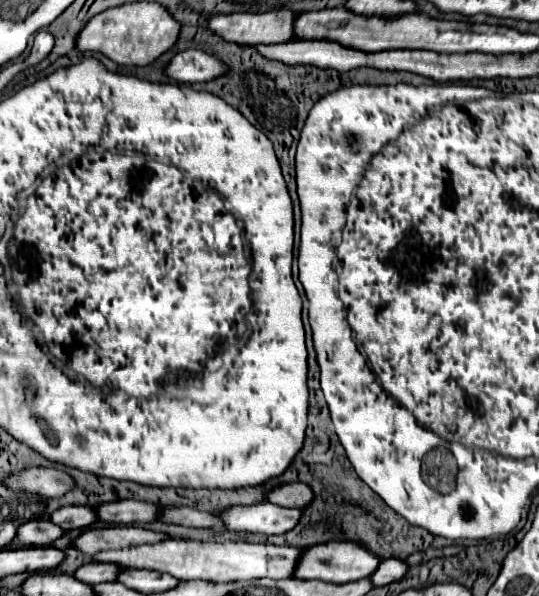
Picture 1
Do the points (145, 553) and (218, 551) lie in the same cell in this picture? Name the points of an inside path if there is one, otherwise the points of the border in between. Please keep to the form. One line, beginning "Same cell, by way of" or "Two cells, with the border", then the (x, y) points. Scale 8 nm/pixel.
Same cell, by way of (181, 551)

